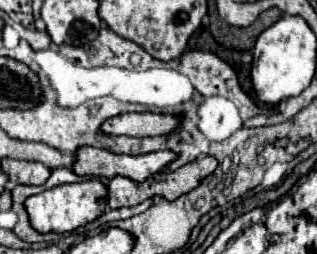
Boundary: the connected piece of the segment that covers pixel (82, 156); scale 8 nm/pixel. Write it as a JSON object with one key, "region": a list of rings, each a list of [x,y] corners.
{"region":[[[83,146],[77,150],[77,160],[73,164],[75,174],[79,176],[125,176],[135,182],[143,182],[149,176],[167,168],[169,162],[177,160],[179,154],[171,150],[149,152],[143,156],[123,156],[109,152],[105,148],[91,148]]]}

